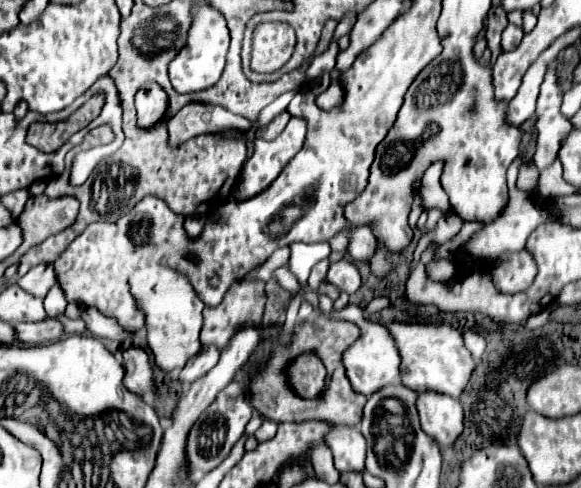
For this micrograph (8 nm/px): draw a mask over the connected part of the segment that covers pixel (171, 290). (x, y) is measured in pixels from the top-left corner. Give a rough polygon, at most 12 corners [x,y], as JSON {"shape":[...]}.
{"shape":[[175,269],[131,279],[165,373],[201,349],[203,301]]}

